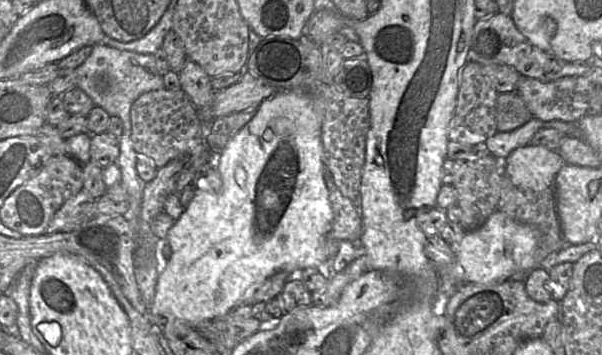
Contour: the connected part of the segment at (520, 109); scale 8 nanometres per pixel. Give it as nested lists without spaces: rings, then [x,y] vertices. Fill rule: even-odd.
[[[516,92],[500,93],[496,101],[496,128],[509,132],[527,123],[533,115]]]

